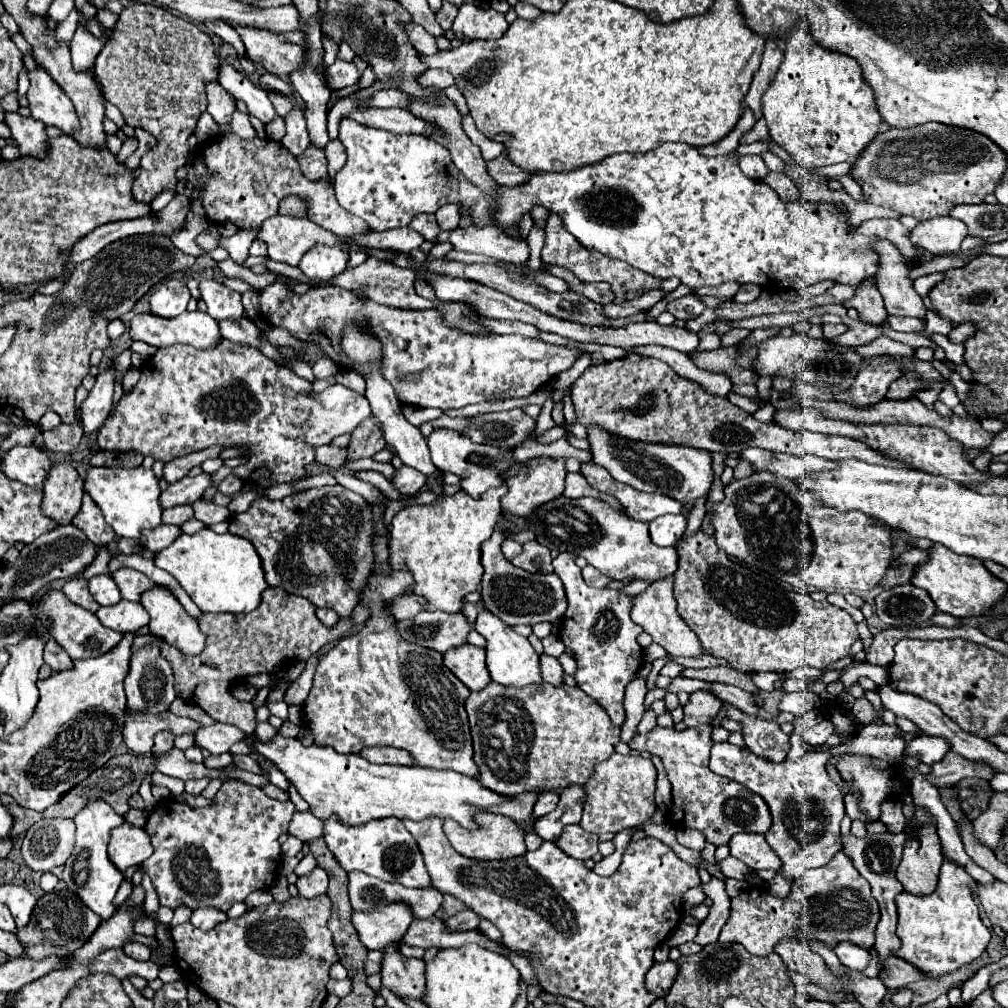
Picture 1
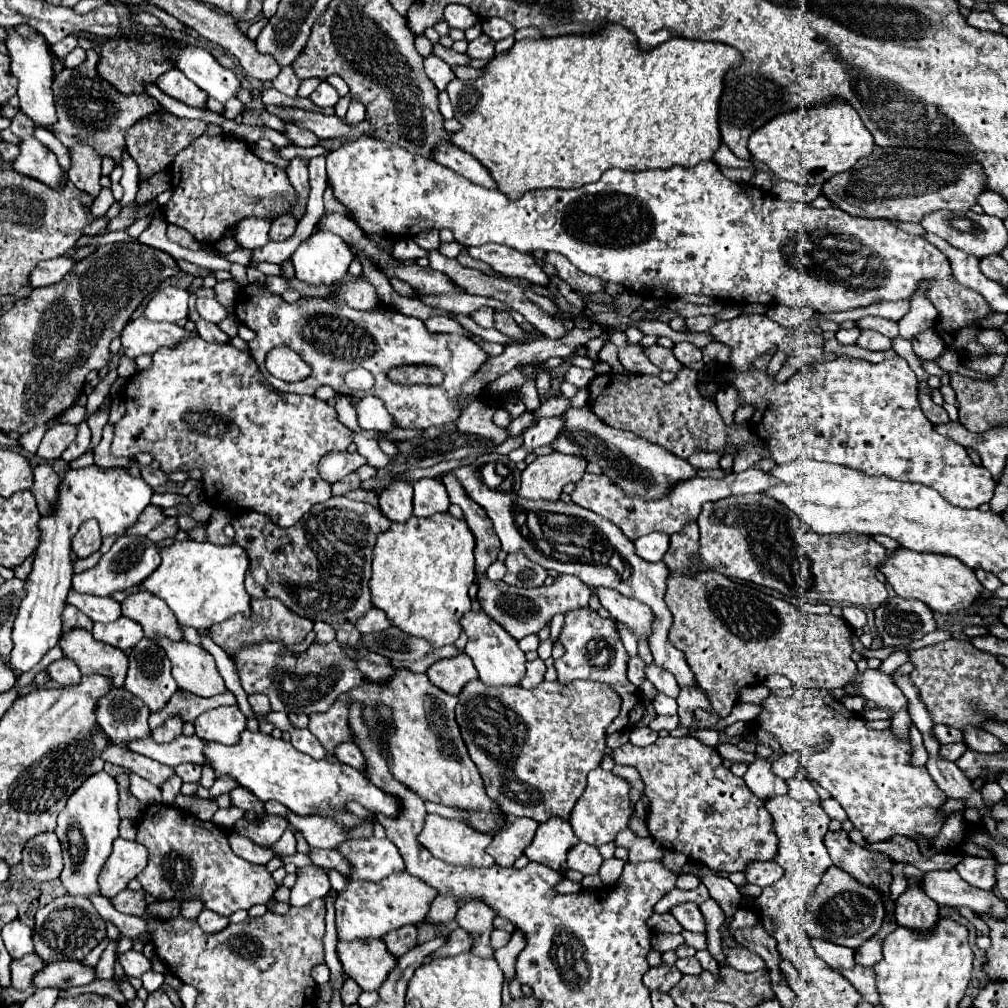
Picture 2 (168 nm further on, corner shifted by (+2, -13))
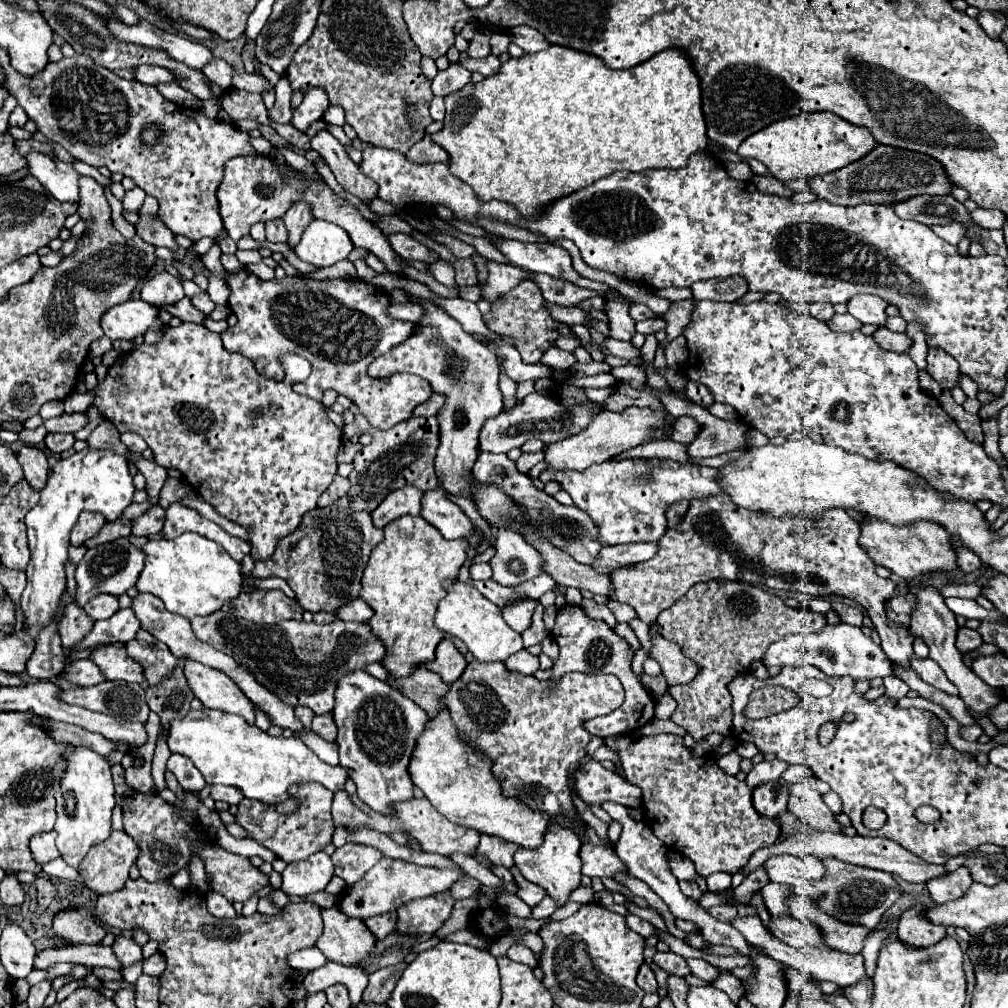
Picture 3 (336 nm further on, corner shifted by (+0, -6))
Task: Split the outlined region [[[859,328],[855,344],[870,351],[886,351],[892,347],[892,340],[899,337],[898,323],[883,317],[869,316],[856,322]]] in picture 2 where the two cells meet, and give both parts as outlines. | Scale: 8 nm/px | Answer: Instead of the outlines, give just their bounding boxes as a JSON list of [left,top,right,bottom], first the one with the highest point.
[[856,316,899,340],[856,330,892,351]]

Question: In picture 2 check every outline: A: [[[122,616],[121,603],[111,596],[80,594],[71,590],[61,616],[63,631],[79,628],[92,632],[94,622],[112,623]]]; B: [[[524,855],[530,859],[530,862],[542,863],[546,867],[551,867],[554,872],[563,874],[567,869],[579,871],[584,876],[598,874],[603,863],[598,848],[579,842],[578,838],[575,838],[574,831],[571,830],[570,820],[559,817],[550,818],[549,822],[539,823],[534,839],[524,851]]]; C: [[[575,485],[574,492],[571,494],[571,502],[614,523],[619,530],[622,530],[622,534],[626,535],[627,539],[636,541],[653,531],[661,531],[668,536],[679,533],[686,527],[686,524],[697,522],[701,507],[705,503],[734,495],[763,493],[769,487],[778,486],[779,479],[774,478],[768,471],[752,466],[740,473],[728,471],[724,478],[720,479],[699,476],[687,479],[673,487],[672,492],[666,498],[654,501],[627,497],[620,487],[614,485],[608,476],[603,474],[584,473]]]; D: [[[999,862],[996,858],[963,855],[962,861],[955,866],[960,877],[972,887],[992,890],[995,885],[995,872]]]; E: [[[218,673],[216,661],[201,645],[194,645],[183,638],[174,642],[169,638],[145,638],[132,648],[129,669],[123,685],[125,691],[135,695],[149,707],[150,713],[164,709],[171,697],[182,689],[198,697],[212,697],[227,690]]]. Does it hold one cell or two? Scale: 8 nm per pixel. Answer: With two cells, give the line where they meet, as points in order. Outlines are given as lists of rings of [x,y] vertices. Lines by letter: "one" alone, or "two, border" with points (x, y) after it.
A: two, border (67, 603), (73, 604), (93, 622)
B: two, border (578, 841), (566, 852), (565, 862), (567, 868)
C: one
D: one
E: two, border (153, 639), (162, 647), (170, 664), (170, 674), (179, 688)

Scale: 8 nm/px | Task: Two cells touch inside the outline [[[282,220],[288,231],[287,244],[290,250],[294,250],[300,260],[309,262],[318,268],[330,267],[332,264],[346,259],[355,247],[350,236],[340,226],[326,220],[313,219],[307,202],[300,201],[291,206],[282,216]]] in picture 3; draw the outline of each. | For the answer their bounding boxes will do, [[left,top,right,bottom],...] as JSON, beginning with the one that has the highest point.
[[282,201,312,250],[294,219,354,268]]

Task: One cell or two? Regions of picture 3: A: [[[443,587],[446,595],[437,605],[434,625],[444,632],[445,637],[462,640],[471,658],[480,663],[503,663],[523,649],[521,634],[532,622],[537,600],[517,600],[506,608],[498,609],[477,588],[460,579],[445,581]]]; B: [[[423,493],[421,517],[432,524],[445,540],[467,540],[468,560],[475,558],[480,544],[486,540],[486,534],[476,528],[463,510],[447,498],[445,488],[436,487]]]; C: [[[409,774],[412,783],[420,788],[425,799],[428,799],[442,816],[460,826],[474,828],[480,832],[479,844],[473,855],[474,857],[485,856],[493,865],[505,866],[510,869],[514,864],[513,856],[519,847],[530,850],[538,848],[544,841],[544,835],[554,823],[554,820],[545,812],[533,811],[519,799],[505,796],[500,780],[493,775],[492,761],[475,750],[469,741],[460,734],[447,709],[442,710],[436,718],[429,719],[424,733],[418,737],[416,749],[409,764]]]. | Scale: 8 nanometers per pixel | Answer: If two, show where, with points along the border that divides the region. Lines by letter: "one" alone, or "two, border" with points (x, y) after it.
A: two, border (501, 609), (503, 619), (520, 635)
B: one
C: two, border (480, 834), (495, 835), (514, 842), (519, 846)

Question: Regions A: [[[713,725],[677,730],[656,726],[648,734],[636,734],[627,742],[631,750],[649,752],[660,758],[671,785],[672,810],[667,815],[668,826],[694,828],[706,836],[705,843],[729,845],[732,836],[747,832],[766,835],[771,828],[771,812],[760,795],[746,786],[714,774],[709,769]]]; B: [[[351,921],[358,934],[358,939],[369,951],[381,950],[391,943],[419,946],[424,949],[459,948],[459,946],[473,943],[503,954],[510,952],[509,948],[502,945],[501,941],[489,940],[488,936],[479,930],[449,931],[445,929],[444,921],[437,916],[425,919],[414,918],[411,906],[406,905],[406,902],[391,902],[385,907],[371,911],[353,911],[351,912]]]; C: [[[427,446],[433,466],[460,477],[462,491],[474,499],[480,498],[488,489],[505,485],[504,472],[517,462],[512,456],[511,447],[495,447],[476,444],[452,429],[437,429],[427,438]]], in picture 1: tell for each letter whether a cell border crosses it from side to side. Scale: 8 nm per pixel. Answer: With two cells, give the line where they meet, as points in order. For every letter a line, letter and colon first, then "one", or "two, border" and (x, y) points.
A: one
B: two, border (414, 918), (407, 926), (400, 939), (401, 942)
C: one

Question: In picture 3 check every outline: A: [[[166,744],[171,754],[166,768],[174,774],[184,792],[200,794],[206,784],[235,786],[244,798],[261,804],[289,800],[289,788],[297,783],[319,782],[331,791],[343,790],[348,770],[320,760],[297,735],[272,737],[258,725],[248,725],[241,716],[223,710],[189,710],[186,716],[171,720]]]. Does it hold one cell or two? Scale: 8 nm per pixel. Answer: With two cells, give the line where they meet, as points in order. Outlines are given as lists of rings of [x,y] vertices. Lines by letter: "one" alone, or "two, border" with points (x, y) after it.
A: two, border (173, 754), (178, 753), (187, 757), (207, 783)

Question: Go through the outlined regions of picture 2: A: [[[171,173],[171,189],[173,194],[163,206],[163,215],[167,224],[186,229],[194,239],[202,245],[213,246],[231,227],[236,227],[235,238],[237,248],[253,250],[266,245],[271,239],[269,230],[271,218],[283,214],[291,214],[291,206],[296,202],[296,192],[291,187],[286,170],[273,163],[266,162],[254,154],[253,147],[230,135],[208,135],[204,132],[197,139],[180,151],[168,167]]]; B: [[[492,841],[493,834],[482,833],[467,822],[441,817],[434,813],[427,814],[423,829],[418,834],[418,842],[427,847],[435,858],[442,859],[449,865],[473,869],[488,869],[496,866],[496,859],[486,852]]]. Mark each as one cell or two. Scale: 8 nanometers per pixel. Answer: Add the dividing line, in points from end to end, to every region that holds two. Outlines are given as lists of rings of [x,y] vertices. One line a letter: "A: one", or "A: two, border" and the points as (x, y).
A: two, border (270, 219), (244, 218), (235, 226)
B: one

